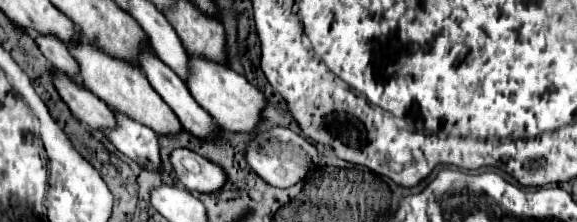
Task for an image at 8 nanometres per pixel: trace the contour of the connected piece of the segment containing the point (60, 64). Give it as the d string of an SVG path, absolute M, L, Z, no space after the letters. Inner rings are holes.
M27 29L27 33L33 37L39 51L49 59L55 69L63 69L63 73L71 73L71 77L79 81L79 67L75 65L75 59L71 57L65 41L61 41L57 35L41 35L35 29Z

